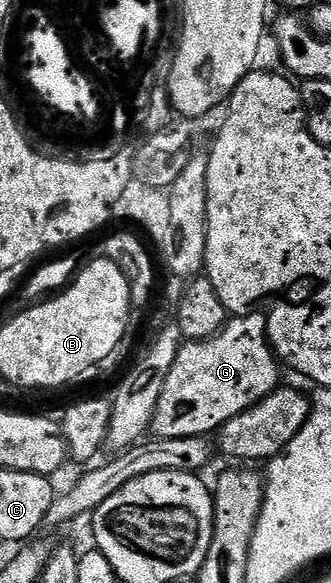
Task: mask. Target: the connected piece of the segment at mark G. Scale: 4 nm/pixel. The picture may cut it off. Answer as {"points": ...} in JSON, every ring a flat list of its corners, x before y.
{"points":[[259,314,236,315,228,319,227,325,216,336,211,336,208,340,193,340,180,347,173,366,167,372,161,398,151,416,150,431,158,439,180,440,190,436,210,437,218,433,225,422,229,422,237,414,246,412,248,408,252,408,280,387,281,364,272,352,271,341,267,338,266,315,255,315]]}

